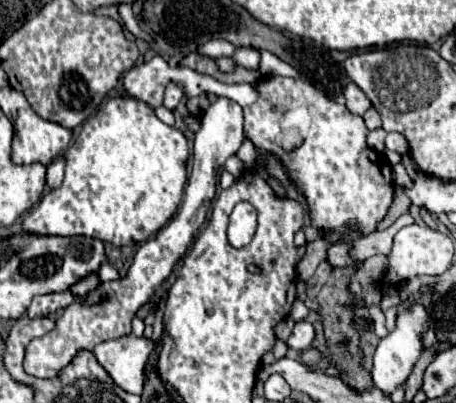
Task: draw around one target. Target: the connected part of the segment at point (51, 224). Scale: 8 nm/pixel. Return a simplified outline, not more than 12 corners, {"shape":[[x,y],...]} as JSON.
{"shape":[[141,101],[83,123],[21,223],[125,247],[177,211],[187,139]]}

